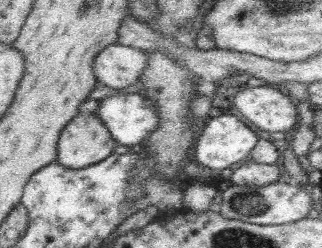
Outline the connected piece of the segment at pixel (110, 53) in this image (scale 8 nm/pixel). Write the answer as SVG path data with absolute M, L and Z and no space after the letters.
M115 43L99 51L95 61L93 61L93 67L95 78L99 82L103 82L105 86L109 86L113 90L118 90L126 86L139 84L139 77L141 77L143 69L147 68L147 54L145 54L145 51Z

